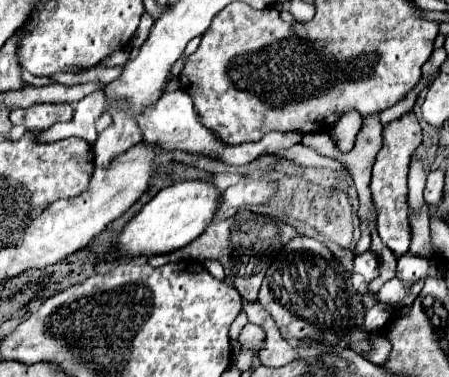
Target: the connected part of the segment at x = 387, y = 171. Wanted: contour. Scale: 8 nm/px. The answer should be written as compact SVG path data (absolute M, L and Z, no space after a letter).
M405 113L401 119L391 121L383 127L383 147L377 153L377 161L373 165L371 175L371 193L373 203L377 207L377 229L381 241L397 255L409 251L411 243L411 225L409 225L409 209L407 209L407 173L409 161L415 149L421 145L423 133L415 113Z

